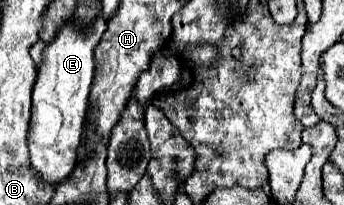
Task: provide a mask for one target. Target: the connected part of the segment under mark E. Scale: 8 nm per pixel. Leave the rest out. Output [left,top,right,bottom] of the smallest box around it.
[27,18,107,186]

